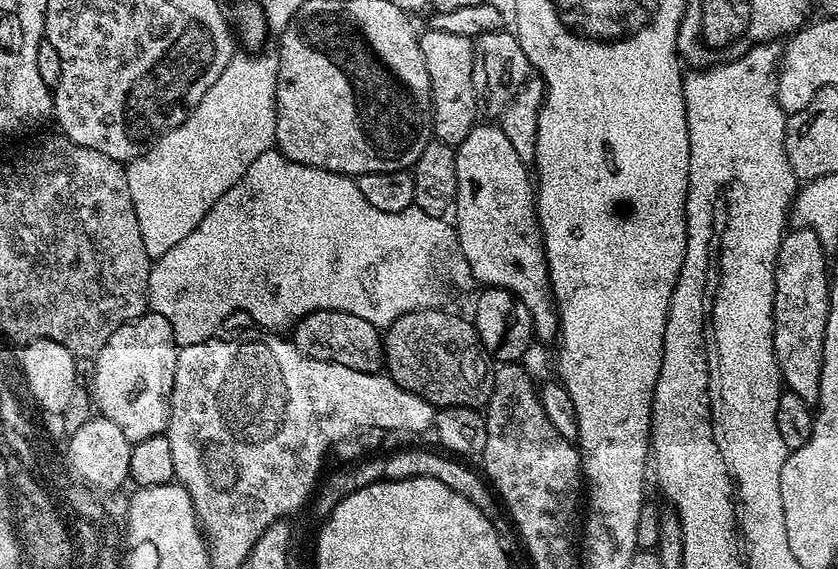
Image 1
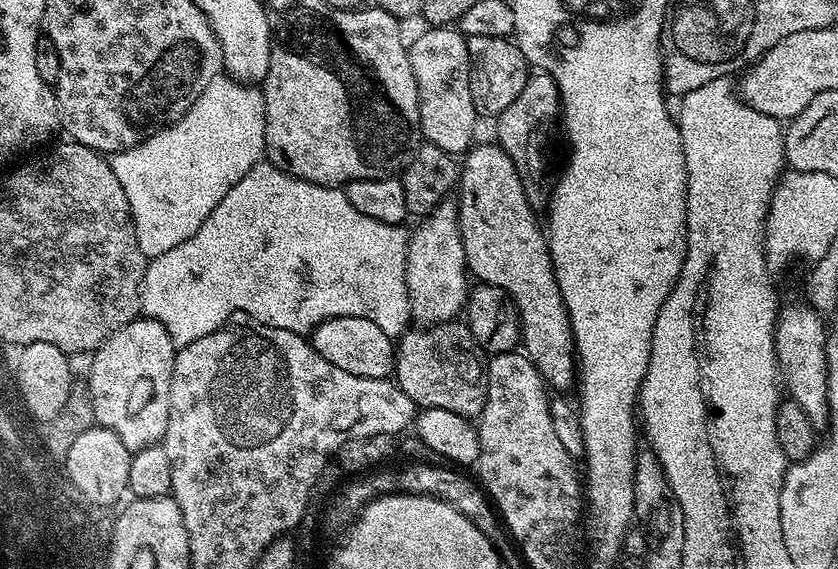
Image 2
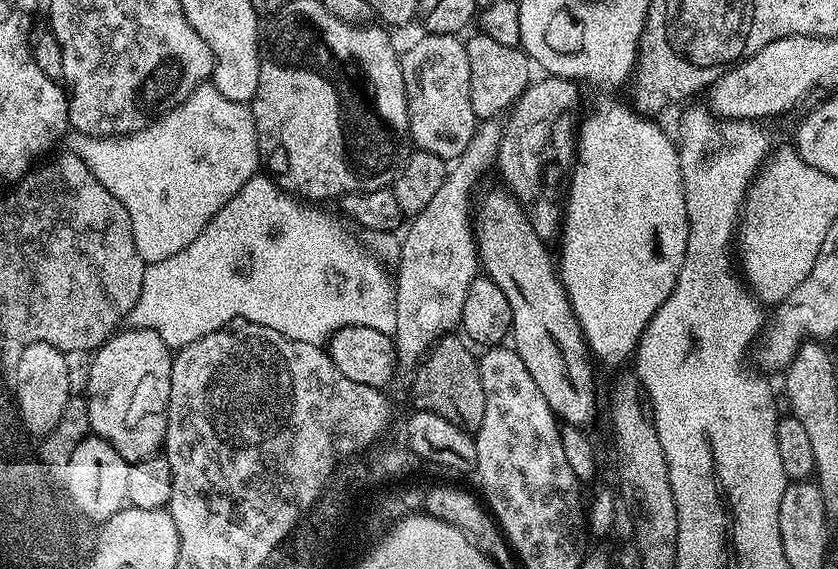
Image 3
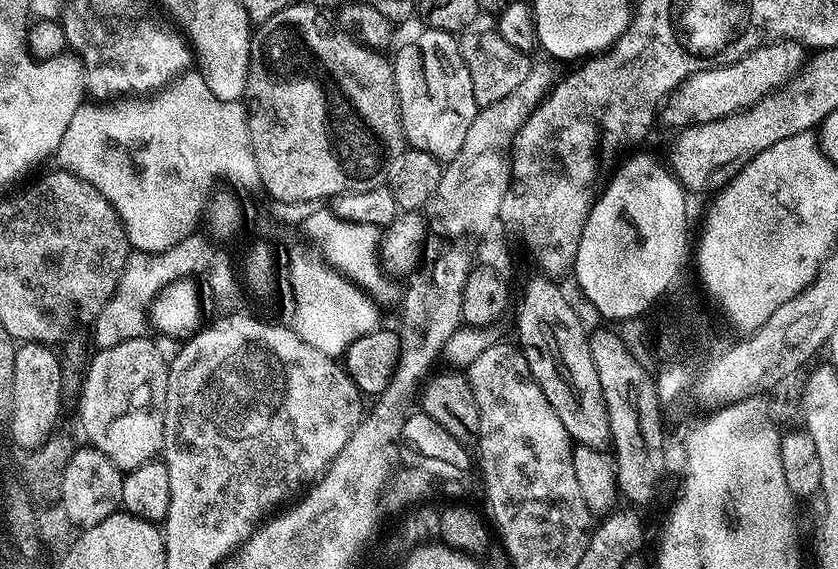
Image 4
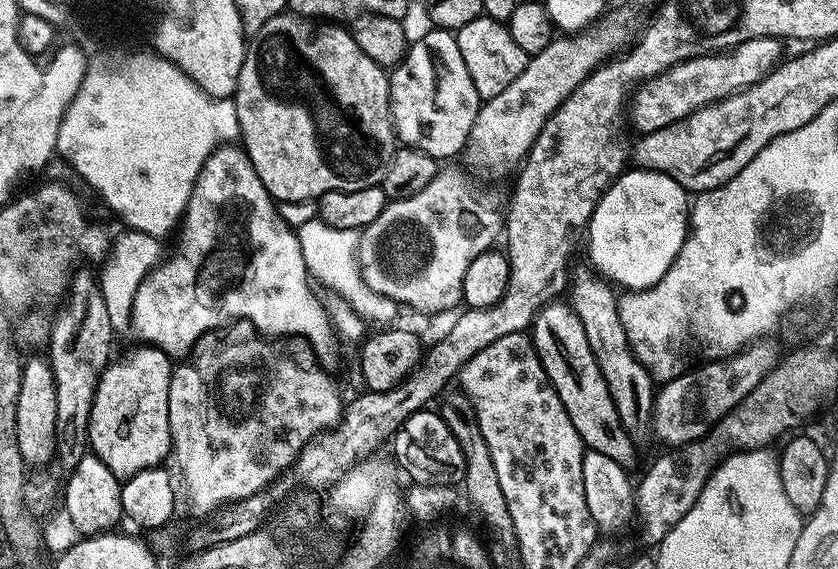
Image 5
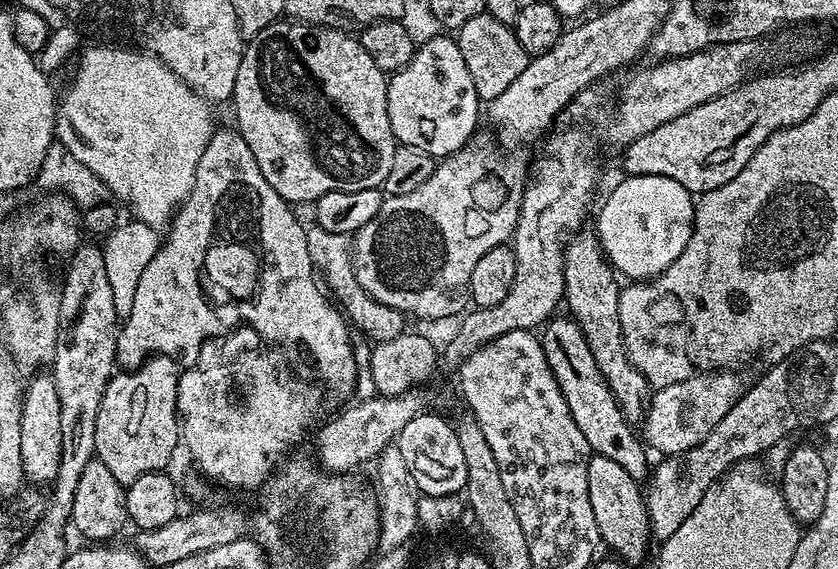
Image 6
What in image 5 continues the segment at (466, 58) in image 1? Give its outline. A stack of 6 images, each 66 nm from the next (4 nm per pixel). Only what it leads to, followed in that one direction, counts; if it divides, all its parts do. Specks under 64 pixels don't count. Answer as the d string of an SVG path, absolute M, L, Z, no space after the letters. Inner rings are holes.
M431 30L421 41L409 43L403 60L391 69L388 82L392 124L399 143L437 158L459 157L482 101L466 62L462 62L455 35Z

